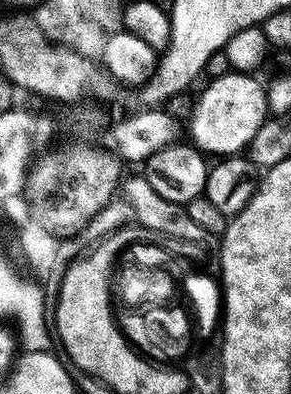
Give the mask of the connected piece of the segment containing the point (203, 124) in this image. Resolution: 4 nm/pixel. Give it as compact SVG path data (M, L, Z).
M236 71L227 72L222 77L212 78L210 84L192 102L191 116L188 118L192 144L206 155L237 155L248 150L256 133L267 120L266 86L256 81L256 76Z

